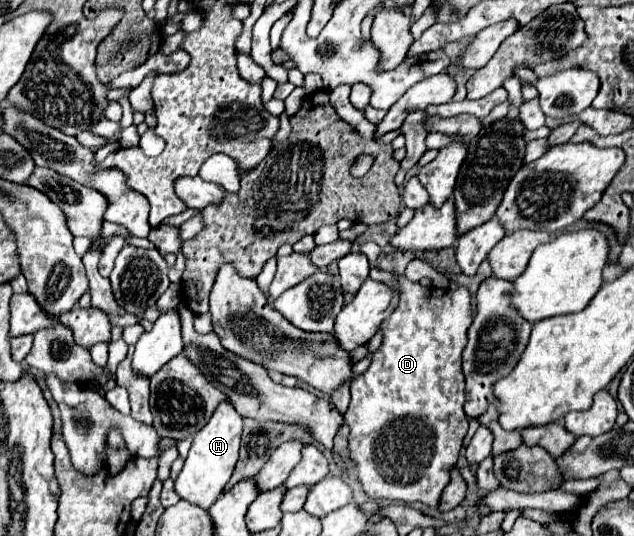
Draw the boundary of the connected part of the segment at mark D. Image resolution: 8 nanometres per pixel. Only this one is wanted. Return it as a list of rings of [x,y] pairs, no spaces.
[[[397,275],[397,283],[401,287],[401,301],[391,317],[381,323],[383,345],[373,353],[369,369],[351,381],[351,403],[345,413],[345,423],[351,427],[349,451],[357,463],[357,475],[363,491],[369,497],[407,503],[419,501],[437,509],[441,493],[449,483],[449,471],[455,467],[467,435],[461,351],[467,345],[467,329],[473,319],[471,295],[465,287],[421,287],[401,275]]]

